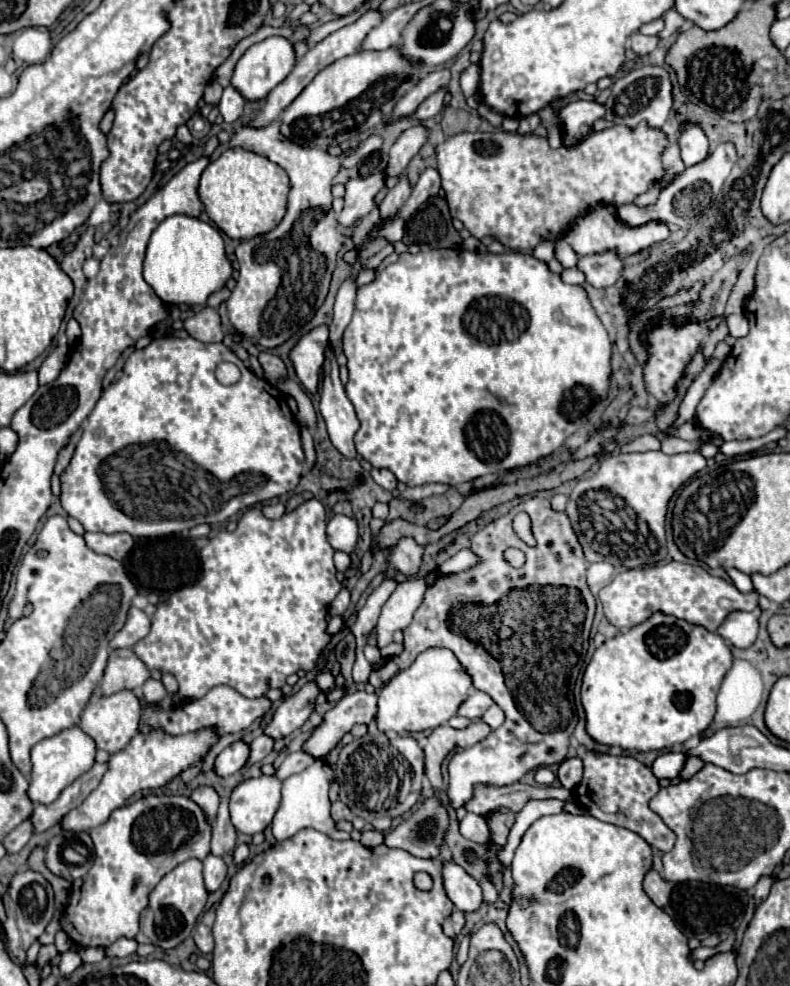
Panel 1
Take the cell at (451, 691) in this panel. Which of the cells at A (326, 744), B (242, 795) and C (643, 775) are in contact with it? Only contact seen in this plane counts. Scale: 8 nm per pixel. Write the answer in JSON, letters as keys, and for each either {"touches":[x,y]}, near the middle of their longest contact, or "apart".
{"A":{"touches":[377,704]},"B":"apart","C":"apart"}

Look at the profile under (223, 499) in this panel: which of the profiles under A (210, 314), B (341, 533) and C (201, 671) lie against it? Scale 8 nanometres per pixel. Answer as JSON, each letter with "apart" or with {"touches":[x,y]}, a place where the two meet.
{"A":{"touches":[203,340]},"B":"apart","C":{"touches":[247,508]}}

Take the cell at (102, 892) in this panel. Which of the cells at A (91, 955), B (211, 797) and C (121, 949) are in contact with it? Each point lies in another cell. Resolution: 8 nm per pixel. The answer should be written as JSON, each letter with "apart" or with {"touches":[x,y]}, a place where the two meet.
{"A":{"touches":[89,946]},"B":{"touches":[200,808]},"C":{"touches":[119,938]}}

